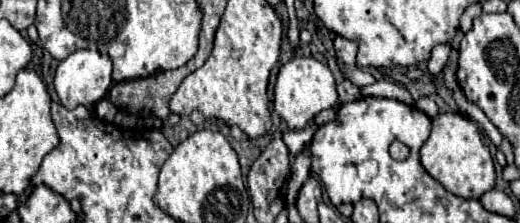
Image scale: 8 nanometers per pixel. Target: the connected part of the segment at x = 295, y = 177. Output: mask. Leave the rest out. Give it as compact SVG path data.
M305 145L303 151L293 157L291 177L289 177L289 183L287 183L287 201L289 201L289 203L295 203L297 191L301 189L301 185L305 183L305 179L307 179L309 173L311 173L311 151L309 151L309 149L311 149L311 147Z

